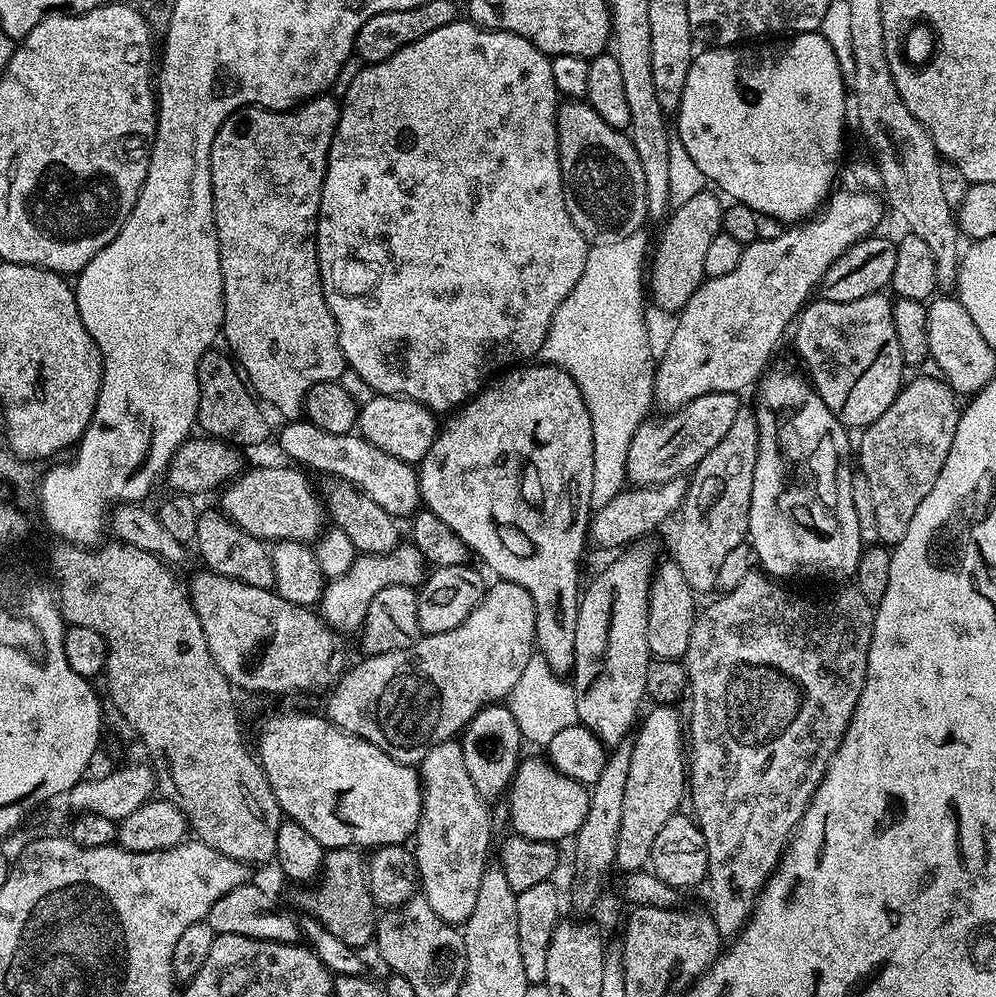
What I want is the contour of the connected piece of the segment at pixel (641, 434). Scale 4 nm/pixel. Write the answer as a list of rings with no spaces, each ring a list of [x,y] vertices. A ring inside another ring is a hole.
[[[711,392],[686,402],[671,414],[665,415],[668,417],[664,421],[652,420],[653,418],[644,419],[634,434],[634,442],[630,442],[630,454],[626,454],[628,484],[660,485],[670,482],[676,476],[691,473],[696,464],[702,462],[702,458],[706,458],[706,454],[710,454],[710,450],[714,450],[714,446],[718,446],[722,438],[726,438],[726,430],[730,430],[734,418],[740,413],[742,407],[740,399],[741,397],[735,392]]]

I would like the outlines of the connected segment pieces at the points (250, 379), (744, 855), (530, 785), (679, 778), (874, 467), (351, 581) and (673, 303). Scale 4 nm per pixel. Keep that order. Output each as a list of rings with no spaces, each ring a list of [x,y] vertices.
[[[332,94],[314,96],[287,112],[272,112],[268,108],[249,106],[232,113],[222,122],[210,150],[210,182],[212,183],[212,201],[214,202],[214,222],[220,247],[222,278],[224,279],[224,327],[223,339],[228,339],[227,347],[234,353],[234,360],[242,369],[251,391],[265,405],[273,404],[291,422],[301,419],[306,394],[318,382],[339,381],[346,367],[344,355],[338,342],[338,330],[330,314],[330,306],[324,297],[324,287],[320,281],[320,263],[316,257],[316,220],[320,217],[320,191],[324,185],[324,171],[328,165],[328,151],[338,126],[341,101]]]
[[[753,570],[746,574],[746,578],[742,578],[739,586],[734,586],[734,590],[717,595],[716,601],[709,606],[708,609],[701,611],[694,622],[694,630],[690,630],[690,646],[688,647],[688,655],[686,657],[686,667],[688,669],[688,687],[690,689],[690,697],[692,696],[692,748],[690,744],[690,798],[692,794],[691,815],[694,817],[697,826],[702,830],[702,838],[706,838],[706,850],[708,851],[708,875],[706,877],[706,888],[712,893],[708,896],[708,904],[710,915],[716,924],[718,934],[722,938],[735,938],[739,936],[744,925],[748,923],[748,919],[752,916],[752,911],[756,909],[756,902],[760,899],[760,892],[764,888],[764,883],[769,880],[780,867],[780,858],[784,855],[788,841],[791,840],[793,832],[800,825],[800,819],[804,816],[804,811],[808,809],[808,804],[812,801],[812,795],[818,790],[818,786],[822,782],[822,778],[826,774],[828,764],[834,758],[834,754],[838,750],[838,746],[842,742],[842,738],[846,734],[846,730],[850,726],[850,718],[854,714],[854,710],[858,706],[858,698],[862,694],[862,686],[866,682],[866,666],[868,665],[868,651],[870,650],[870,642],[872,641],[872,631],[874,630],[874,618],[876,613],[874,606],[870,602],[866,602],[866,598],[862,598],[862,594],[854,586],[844,586],[841,592],[833,594],[829,600],[820,600],[815,604],[814,601],[804,601],[802,597],[795,596],[792,592],[787,592],[783,583],[777,582],[773,577],[765,574],[760,570]]]
[[[532,756],[521,759],[512,776],[510,791],[506,796],[506,807],[510,817],[511,831],[531,840],[561,842],[575,837],[582,826],[588,809],[589,789],[574,778],[566,778],[547,759]]]
[[[655,705],[641,719],[634,736],[634,750],[630,760],[630,771],[623,788],[622,820],[616,839],[616,863],[623,873],[641,871],[651,859],[654,841],[659,830],[672,815],[679,811],[682,796],[686,794],[688,774],[686,771],[686,748],[682,746],[682,722],[673,705]]]
[[[920,376],[909,384],[907,381],[886,414],[859,433],[858,468],[870,484],[878,541],[884,546],[895,546],[906,538],[910,518],[938,482],[958,430],[962,408],[956,405],[957,393],[943,379],[932,376]]]
[[[402,542],[394,550],[381,556],[357,555],[356,561],[346,570],[346,574],[329,579],[324,585],[324,593],[318,605],[319,615],[337,633],[355,633],[366,618],[366,610],[370,606],[370,598],[378,594],[386,586],[395,584],[419,585],[426,576],[426,561],[415,544]]]
[[[711,191],[699,192],[694,194],[694,198],[675,205],[667,217],[668,225],[660,232],[660,241],[657,244],[655,241],[646,284],[650,289],[651,303],[653,300],[664,312],[679,313],[686,302],[690,302],[694,290],[698,290],[706,279],[706,249],[710,247],[710,241],[722,231],[725,209],[725,205],[720,204],[721,197]]]

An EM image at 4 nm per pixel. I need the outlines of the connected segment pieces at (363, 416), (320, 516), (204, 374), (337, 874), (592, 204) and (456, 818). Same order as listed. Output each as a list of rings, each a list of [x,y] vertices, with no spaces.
[[[373,394],[366,403],[359,405],[356,428],[359,435],[378,446],[378,450],[386,450],[386,454],[416,466],[426,458],[430,446],[436,441],[436,420],[437,413],[410,398]]]
[[[287,467],[252,468],[249,472],[248,469],[241,471],[240,475],[219,493],[219,507],[223,515],[233,520],[246,534],[256,536],[265,542],[315,541],[325,527],[326,509],[317,489],[315,492],[311,482],[303,476],[305,473],[299,467]]]
[[[216,346],[209,348],[198,362],[196,373],[200,397],[198,398],[196,422],[199,431],[204,431],[201,433],[209,437],[223,440],[225,444],[239,446],[241,449],[252,448],[255,444],[262,443],[268,436],[268,420],[263,412],[265,409],[250,391],[233,357],[227,351],[219,352],[218,349],[219,347]]]
[[[330,848],[324,854],[324,867],[309,892],[300,892],[296,900],[330,934],[342,938],[346,946],[357,950],[373,943],[376,935],[378,906],[372,900],[372,891],[368,889],[366,860],[356,848]]]
[[[566,100],[557,107],[560,173],[570,220],[589,245],[605,245],[639,231],[648,218],[645,178],[632,140],[602,122],[587,101]]]
[[[459,739],[442,741],[430,749],[419,762],[418,771],[424,789],[420,825],[417,826],[414,837],[416,868],[420,871],[418,888],[424,900],[430,902],[438,918],[442,918],[447,924],[463,926],[470,918],[470,910],[474,910],[474,902],[478,898],[478,886],[490,860],[488,847],[492,844],[494,816],[484,797],[478,794],[474,782],[470,782],[470,773],[466,771],[464,748]]]

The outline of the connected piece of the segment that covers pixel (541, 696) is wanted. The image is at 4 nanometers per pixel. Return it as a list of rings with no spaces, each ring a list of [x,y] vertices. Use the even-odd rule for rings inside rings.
[[[542,658],[528,661],[522,678],[506,697],[506,707],[514,714],[518,730],[525,741],[546,746],[554,734],[566,730],[566,726],[578,723],[576,689],[567,679],[561,678]]]

